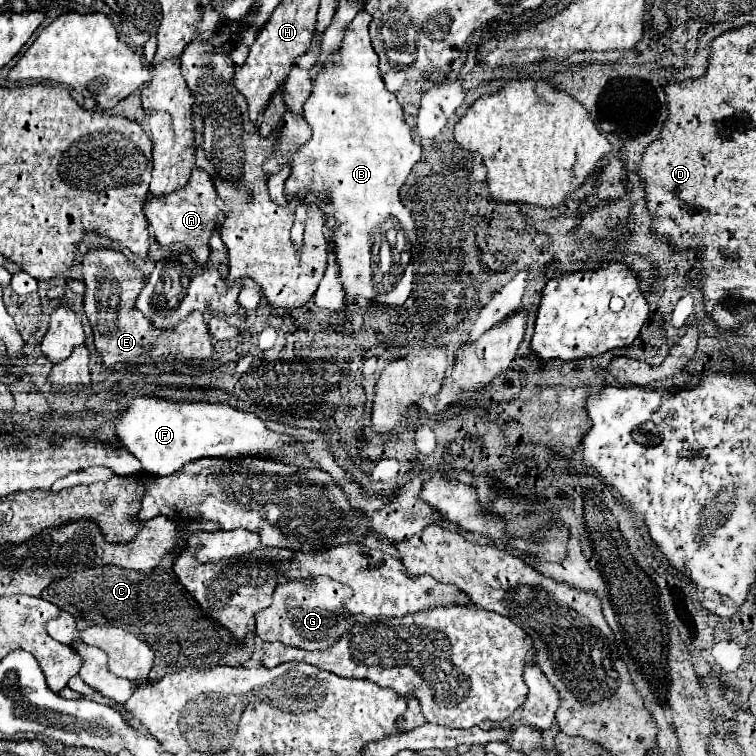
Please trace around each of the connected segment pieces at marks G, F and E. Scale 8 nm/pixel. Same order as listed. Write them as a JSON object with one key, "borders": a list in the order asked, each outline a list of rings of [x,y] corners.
{"borders":[[[[313,577],[311,587],[307,587],[303,581],[281,583],[273,593],[273,603],[255,615],[255,633],[263,641],[281,641],[289,647],[299,647],[307,651],[327,649],[335,645],[343,633],[349,631],[351,619],[343,617],[343,601],[347,597],[351,597],[349,587],[329,577]]],[[[135,397],[129,409],[115,419],[117,435],[151,475],[173,475],[185,463],[201,457],[237,457],[295,445],[289,435],[273,433],[253,415],[225,403],[173,403],[155,397]]],[[[97,249],[85,255],[85,315],[91,323],[95,349],[101,361],[109,367],[115,363],[141,365],[141,363],[163,363],[179,359],[211,359],[213,337],[205,323],[205,317],[197,311],[189,315],[175,331],[157,331],[141,311],[135,309],[135,299],[143,289],[141,271],[127,263],[127,257],[119,251]]]]}

